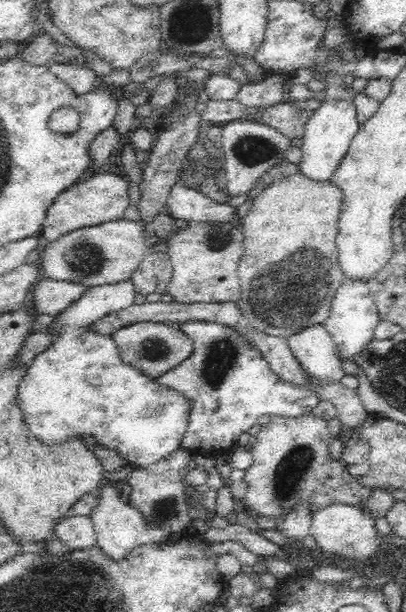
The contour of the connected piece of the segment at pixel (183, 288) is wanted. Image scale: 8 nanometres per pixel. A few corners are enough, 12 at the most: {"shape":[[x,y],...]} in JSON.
{"shape":[[189,223],[169,237],[176,303],[241,297],[240,227]]}

